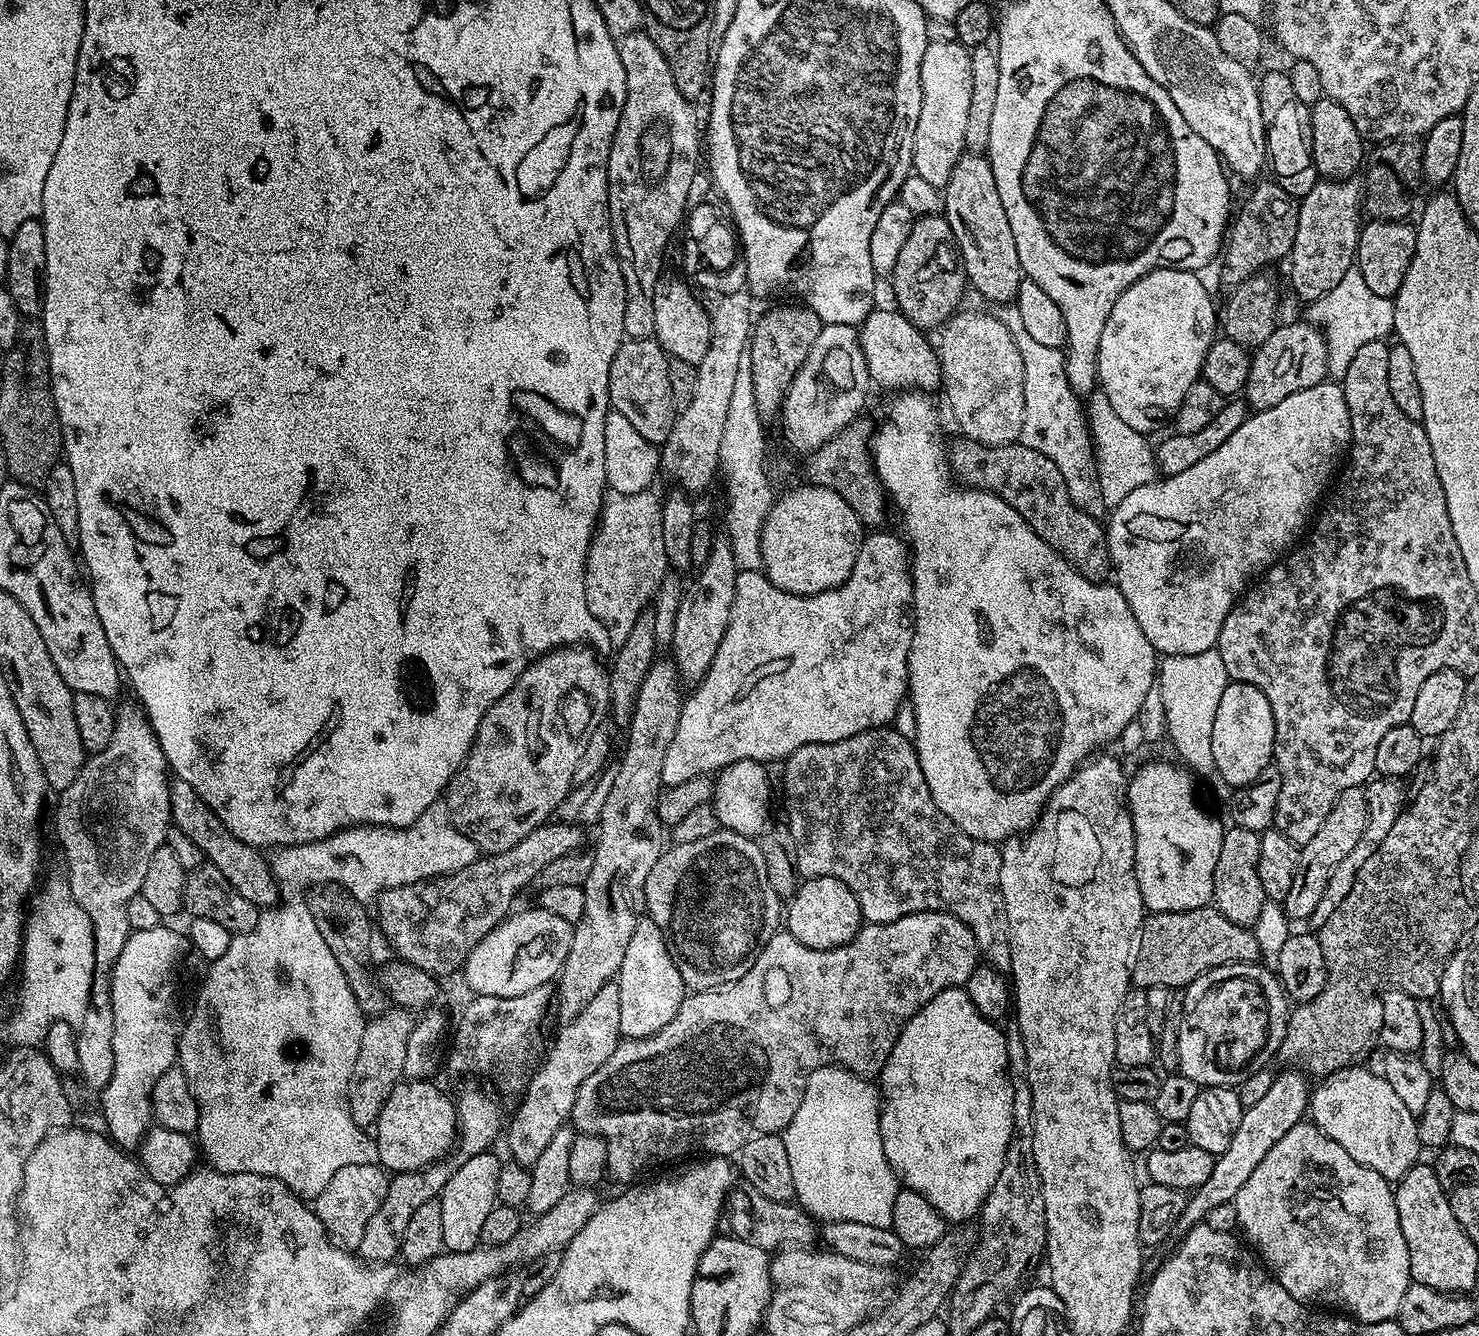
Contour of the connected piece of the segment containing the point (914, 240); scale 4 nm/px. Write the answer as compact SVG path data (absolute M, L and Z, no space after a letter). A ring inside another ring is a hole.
M923 215L913 219L910 235L898 253L898 262L894 262L890 283L895 307L921 330L939 329L956 315L964 288L966 292L966 277L954 230L950 230L950 222L944 215Z

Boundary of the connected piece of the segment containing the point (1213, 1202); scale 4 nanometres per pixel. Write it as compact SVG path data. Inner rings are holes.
M1300 1070L1288 1071L1292 1072L1277 1071L1272 1077L1272 1085L1266 1093L1266 1098L1261 1098L1259 1102L1254 1102L1254 1106L1244 1109L1242 1122L1238 1122L1238 1130L1234 1130L1230 1146L1226 1146L1224 1153L1216 1157L1214 1170L1210 1170L1210 1178L1206 1178L1206 1182L1202 1182L1202 1186L1198 1186L1188 1196L1186 1210L1182 1210L1180 1220L1176 1223L1177 1233L1189 1232L1195 1224L1203 1224L1210 1210L1233 1203L1238 1190L1242 1190L1246 1183L1246 1178L1254 1174L1258 1162L1266 1158L1266 1153L1274 1147L1274 1142L1279 1142L1286 1130L1305 1119L1310 1108L1309 1077Z

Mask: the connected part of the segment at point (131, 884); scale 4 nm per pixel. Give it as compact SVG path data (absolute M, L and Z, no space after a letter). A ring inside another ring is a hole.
M134 706L134 708L119 709L114 738L110 738L110 746L106 746L106 750L101 752L91 753L85 759L78 778L74 778L74 782L70 782L70 786L66 786L66 790L59 793L60 805L56 808L56 836L60 839L61 846L64 847L64 860L68 863L68 869L66 869L68 885L72 891L72 897L78 902L78 906L82 906L82 910L86 910L86 914L90 914L90 922L96 939L97 969L110 970L114 966L118 954L122 954L122 946L126 946L126 938L130 931L128 919L126 918L126 906L130 906L130 898L141 895L146 870L150 867L150 858L154 858L154 850L165 847L168 830L172 824L171 790L169 785L170 767L167 757L164 756L164 750L160 745L159 738L153 732L147 716L142 714L139 707Z

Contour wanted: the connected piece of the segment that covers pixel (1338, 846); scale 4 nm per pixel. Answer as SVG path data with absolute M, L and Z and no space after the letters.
M1363 787L1342 790L1338 794L1338 802L1334 802L1334 810L1326 814L1326 822L1322 822L1318 834L1310 838L1300 848L1300 861L1298 862L1298 874L1294 874L1294 883L1290 886L1290 894L1282 901L1284 915L1289 921L1305 920L1311 921L1314 914L1314 906L1318 906L1318 898L1326 890L1328 872L1332 865L1342 862L1350 850L1354 850L1358 838L1362 838L1362 830L1366 830L1368 821L1368 794Z

